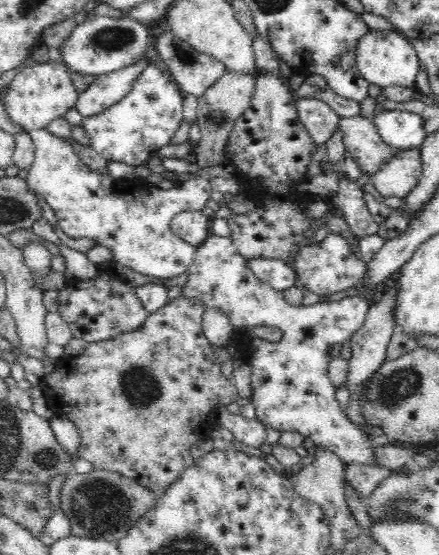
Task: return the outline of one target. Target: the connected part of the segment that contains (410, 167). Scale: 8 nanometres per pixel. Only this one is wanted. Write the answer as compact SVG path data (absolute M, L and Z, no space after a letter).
M421 148L401 150L401 154L389 162L383 172L371 182L381 192L383 198L407 198L423 178Z

